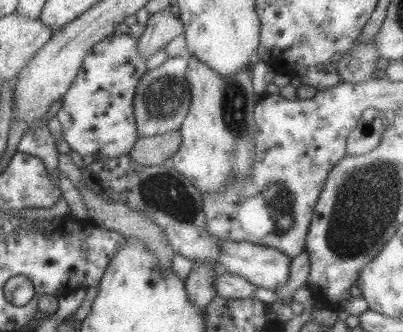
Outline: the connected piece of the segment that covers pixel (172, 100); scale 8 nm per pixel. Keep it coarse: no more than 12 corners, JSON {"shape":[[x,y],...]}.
{"shape":[[188,56],[145,71],[133,94],[141,136],[179,130]]}

